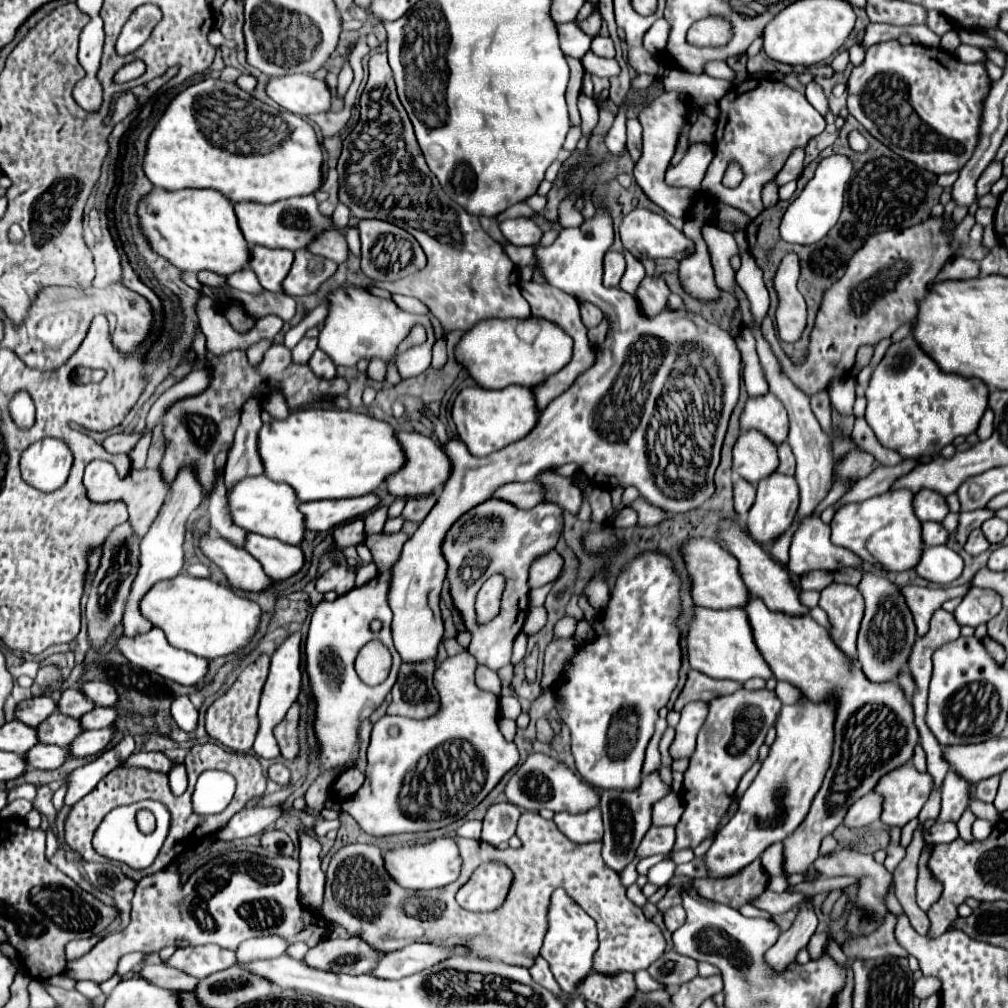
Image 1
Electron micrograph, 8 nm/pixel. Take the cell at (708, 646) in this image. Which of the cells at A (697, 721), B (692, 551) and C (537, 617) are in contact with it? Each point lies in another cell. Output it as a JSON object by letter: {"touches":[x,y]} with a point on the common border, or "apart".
{"A":"apart","B":{"touches":[718,608]},"C":"apart"}

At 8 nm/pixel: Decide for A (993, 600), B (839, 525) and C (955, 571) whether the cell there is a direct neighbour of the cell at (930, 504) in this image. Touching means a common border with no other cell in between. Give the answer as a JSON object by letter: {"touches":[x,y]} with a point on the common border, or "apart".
{"A":"apart","B":{"touches":[912,508]},"C":"apart"}

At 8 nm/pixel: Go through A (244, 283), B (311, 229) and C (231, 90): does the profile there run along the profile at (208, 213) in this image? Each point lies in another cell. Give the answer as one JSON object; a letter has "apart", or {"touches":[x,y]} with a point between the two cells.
{"A":{"touches":[235,271]},"B":{"touches":[238,226]},"C":{"touches":[196,188]}}

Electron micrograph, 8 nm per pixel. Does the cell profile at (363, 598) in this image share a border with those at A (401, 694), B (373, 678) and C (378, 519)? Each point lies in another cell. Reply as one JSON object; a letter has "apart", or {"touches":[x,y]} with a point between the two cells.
{"A":{"touches":[396,676]},"B":{"touches":[389,669]},"C":{"touches":[374,532]}}

